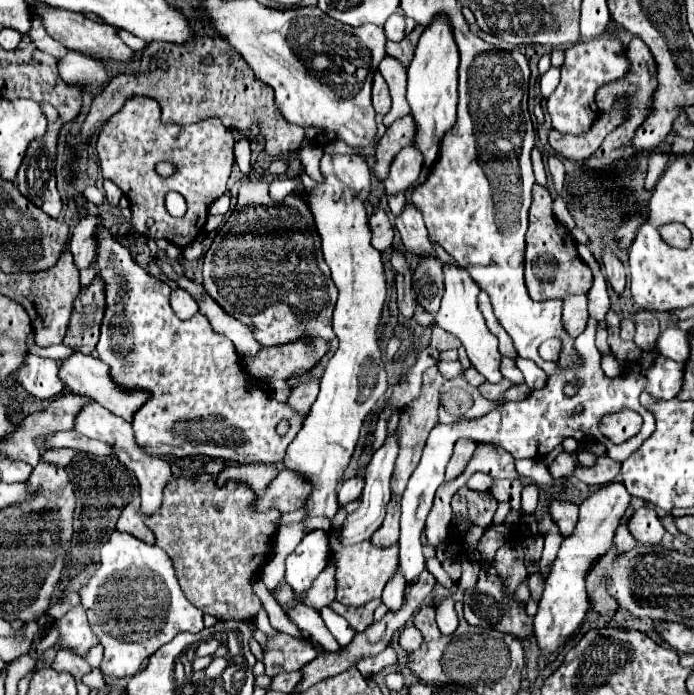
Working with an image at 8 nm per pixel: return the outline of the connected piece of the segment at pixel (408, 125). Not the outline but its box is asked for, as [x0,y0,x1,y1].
[374,115,416,181]

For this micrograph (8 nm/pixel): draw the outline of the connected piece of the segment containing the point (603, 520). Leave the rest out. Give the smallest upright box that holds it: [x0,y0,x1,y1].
[534,483,630,669]

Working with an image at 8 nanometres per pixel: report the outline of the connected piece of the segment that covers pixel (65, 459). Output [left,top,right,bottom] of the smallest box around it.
[42,449,78,465]

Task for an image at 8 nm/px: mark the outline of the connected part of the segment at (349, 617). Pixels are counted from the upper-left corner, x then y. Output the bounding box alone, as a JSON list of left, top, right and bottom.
[332,599,382,633]

